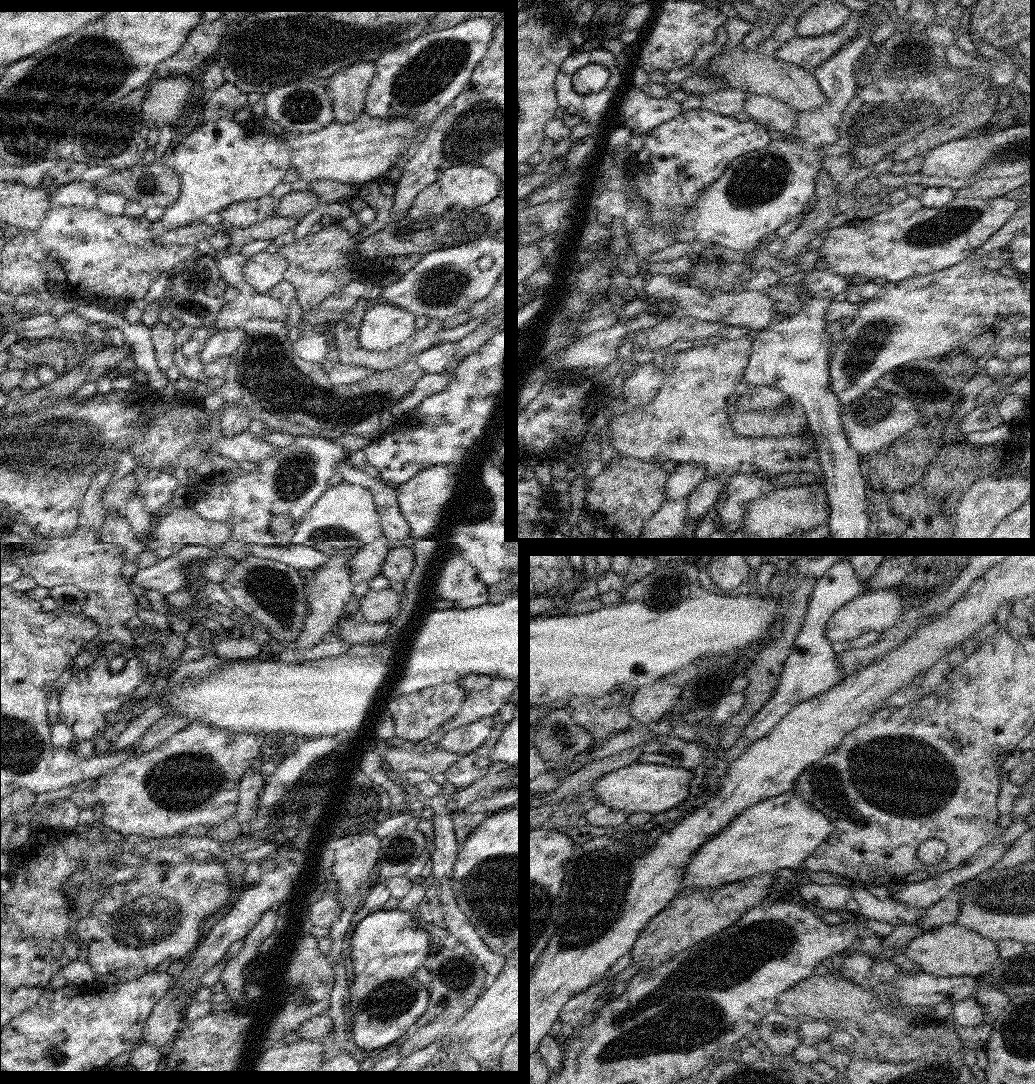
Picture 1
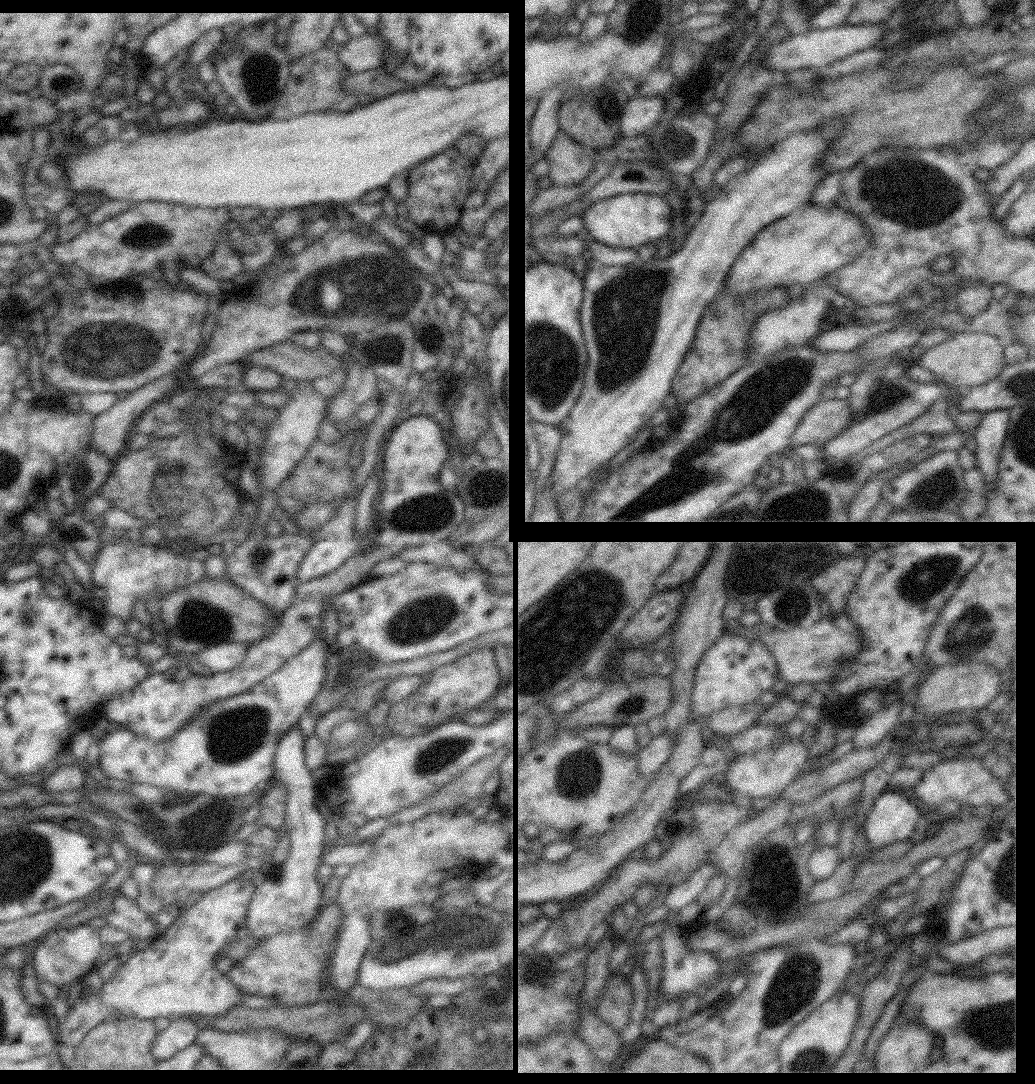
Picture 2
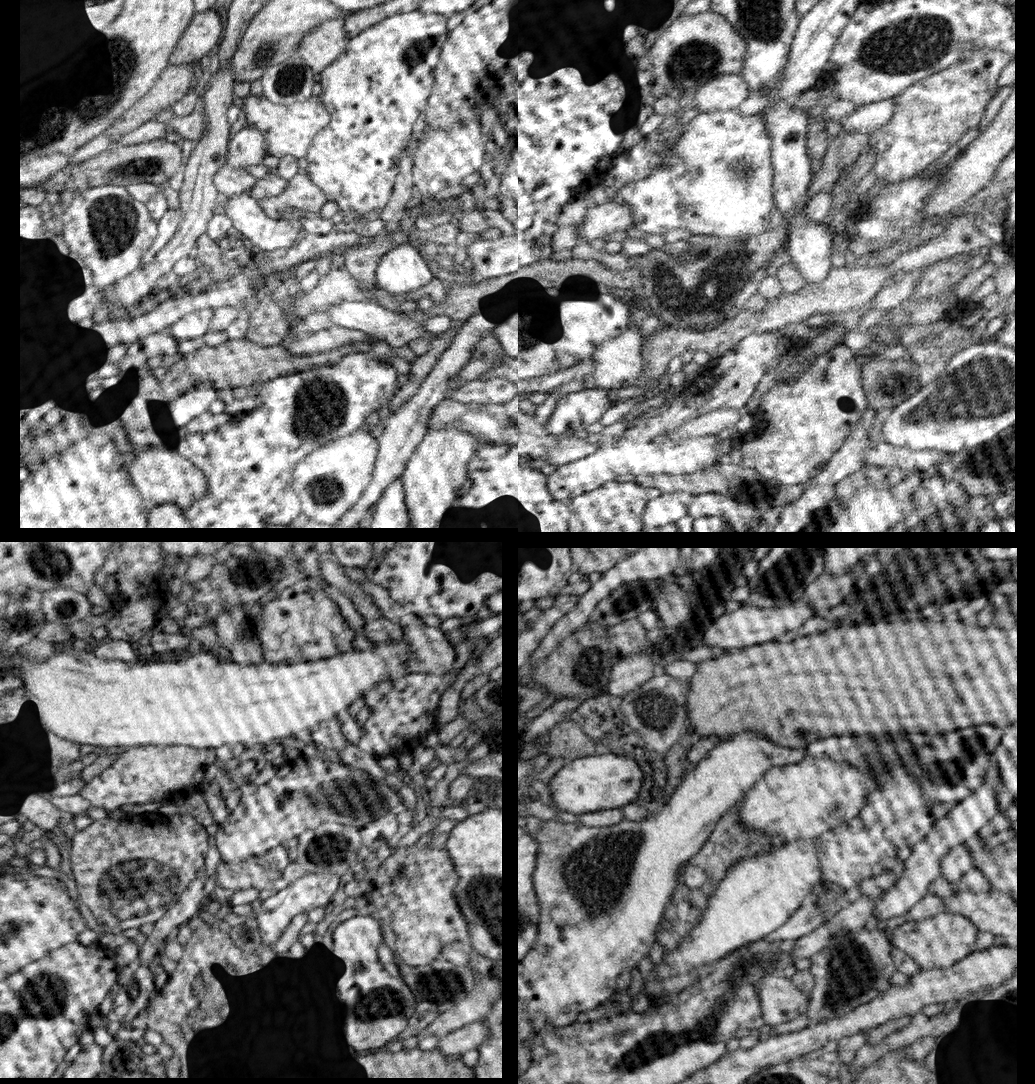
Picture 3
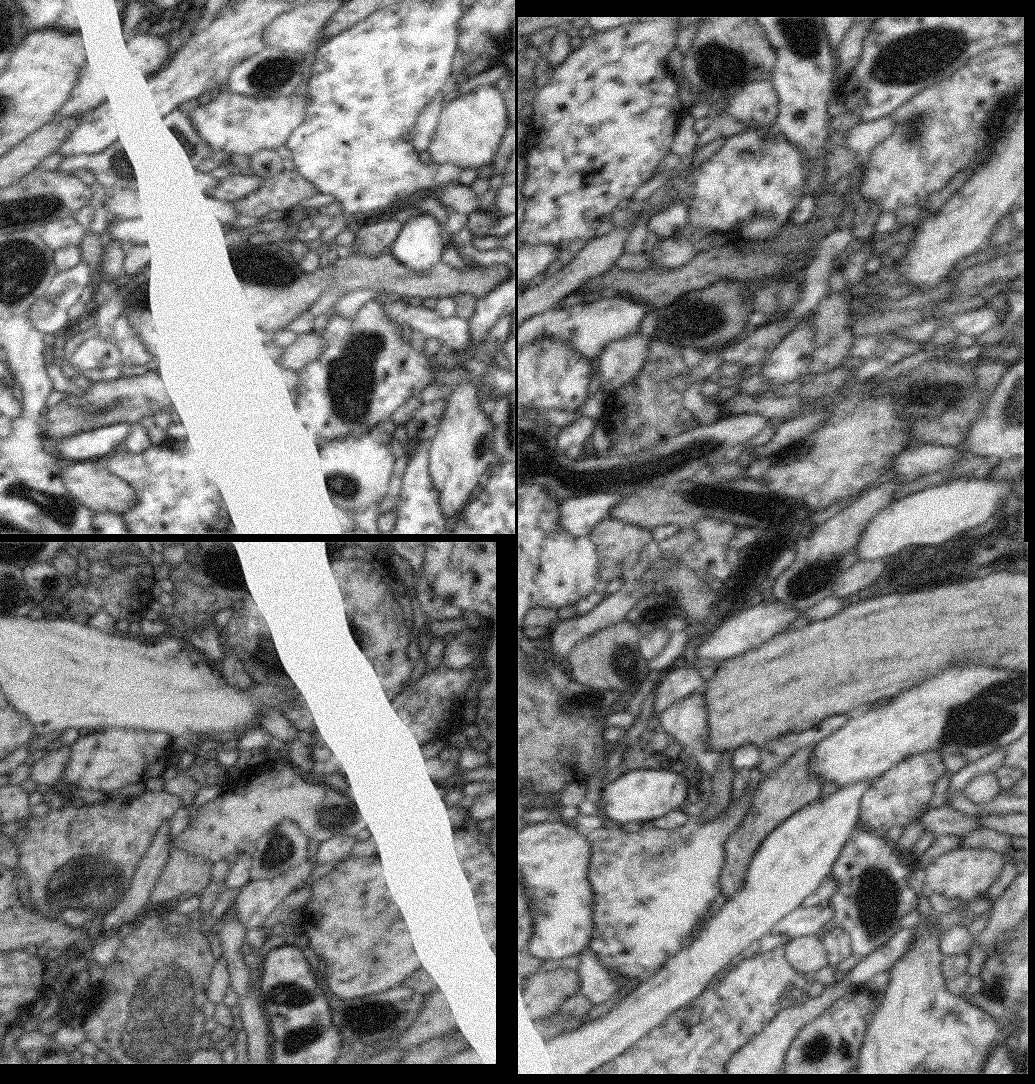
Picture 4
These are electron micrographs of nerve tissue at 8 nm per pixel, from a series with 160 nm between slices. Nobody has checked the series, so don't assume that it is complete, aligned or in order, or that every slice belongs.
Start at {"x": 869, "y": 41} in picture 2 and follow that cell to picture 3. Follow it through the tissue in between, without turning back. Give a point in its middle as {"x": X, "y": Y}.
{"x": 750, "y": 625}

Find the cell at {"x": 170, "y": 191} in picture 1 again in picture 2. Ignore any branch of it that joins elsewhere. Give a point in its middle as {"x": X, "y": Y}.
{"x": 637, "y": 702}

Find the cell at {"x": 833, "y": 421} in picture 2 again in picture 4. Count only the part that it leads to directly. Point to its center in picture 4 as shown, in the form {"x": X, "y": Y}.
{"x": 806, "y": 955}

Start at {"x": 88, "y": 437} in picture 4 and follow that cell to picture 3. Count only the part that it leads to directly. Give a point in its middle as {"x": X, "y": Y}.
{"x": 198, "y": 400}

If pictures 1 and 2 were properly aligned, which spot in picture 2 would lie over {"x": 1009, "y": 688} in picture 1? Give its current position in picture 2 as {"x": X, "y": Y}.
{"x": 1018, "y": 105}

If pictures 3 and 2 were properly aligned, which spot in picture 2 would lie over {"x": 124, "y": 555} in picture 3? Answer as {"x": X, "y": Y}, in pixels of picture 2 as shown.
{"x": 137, "y": 28}

